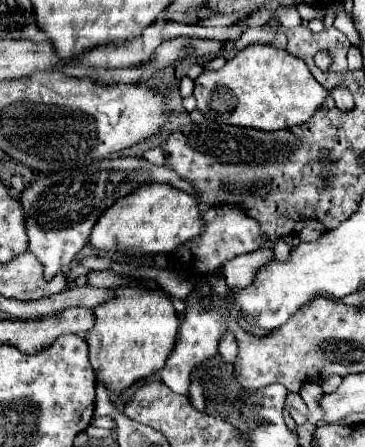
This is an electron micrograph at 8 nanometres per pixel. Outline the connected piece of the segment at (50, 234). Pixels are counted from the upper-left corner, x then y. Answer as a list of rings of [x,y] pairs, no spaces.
[[[102,159],[88,167],[60,171],[48,177],[40,177],[26,187],[20,195],[20,205],[24,209],[26,219],[26,235],[28,235],[28,251],[36,255],[36,259],[44,265],[44,277],[50,279],[60,271],[68,271],[74,257],[88,243],[92,227],[96,219],[112,207],[124,195],[130,195],[142,183],[170,183],[182,191],[196,195],[188,181],[176,175],[170,167],[156,167],[146,159]]]

